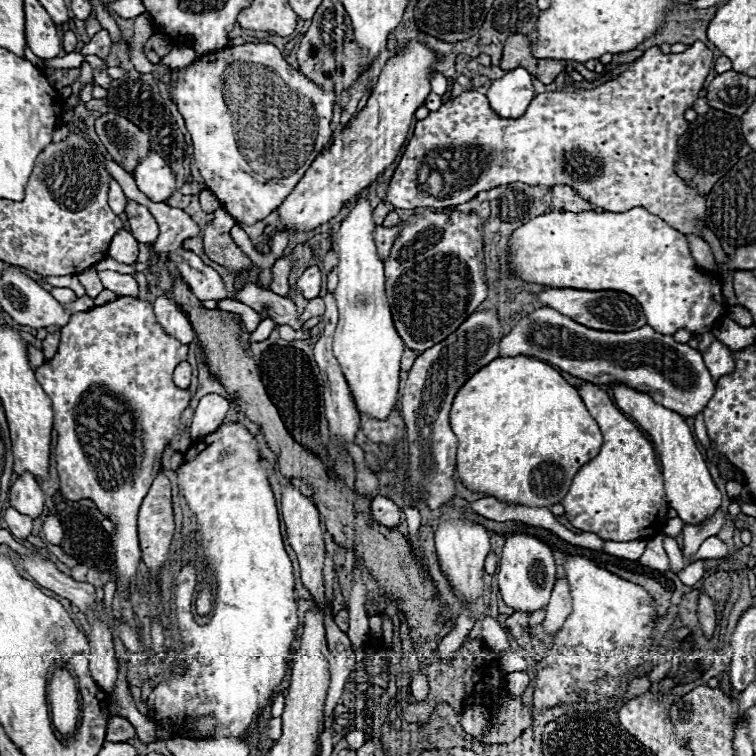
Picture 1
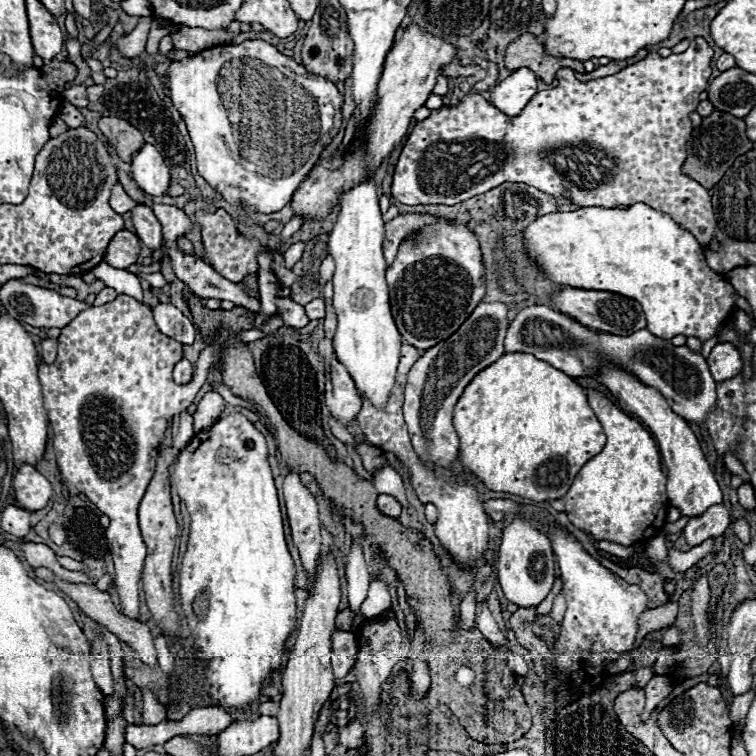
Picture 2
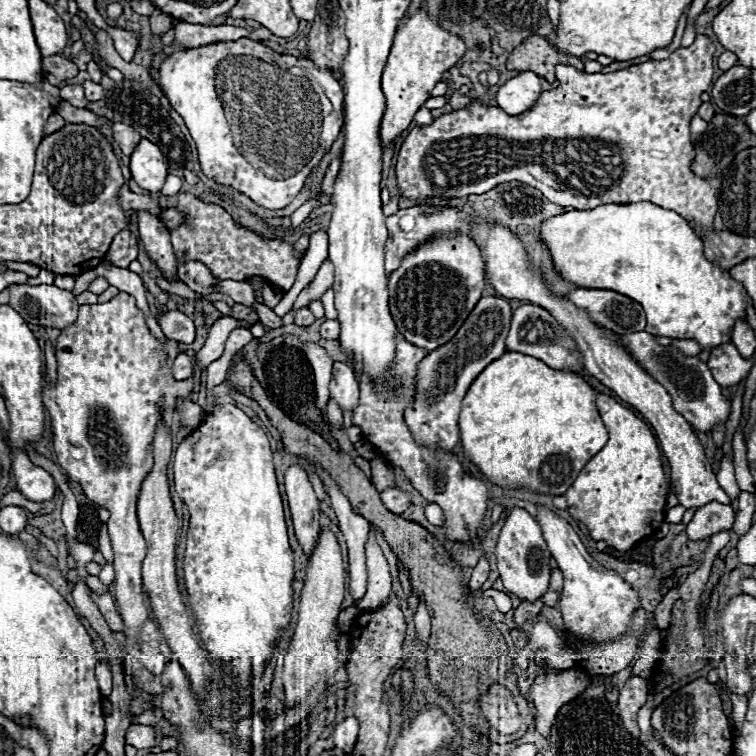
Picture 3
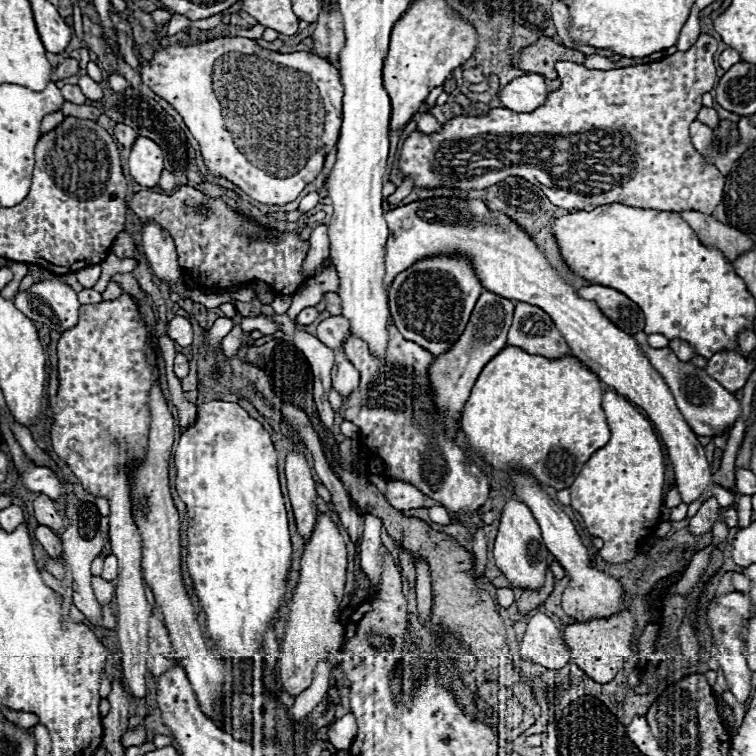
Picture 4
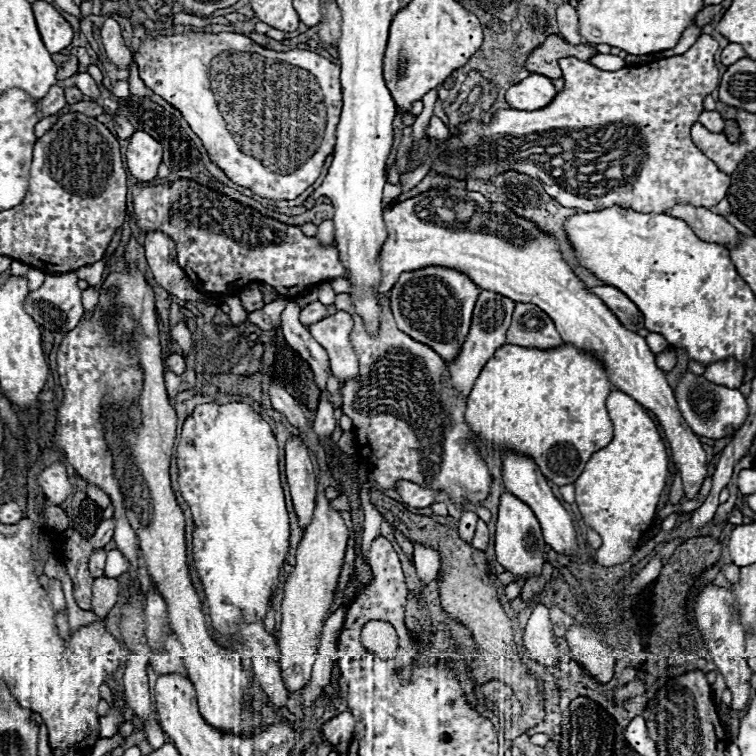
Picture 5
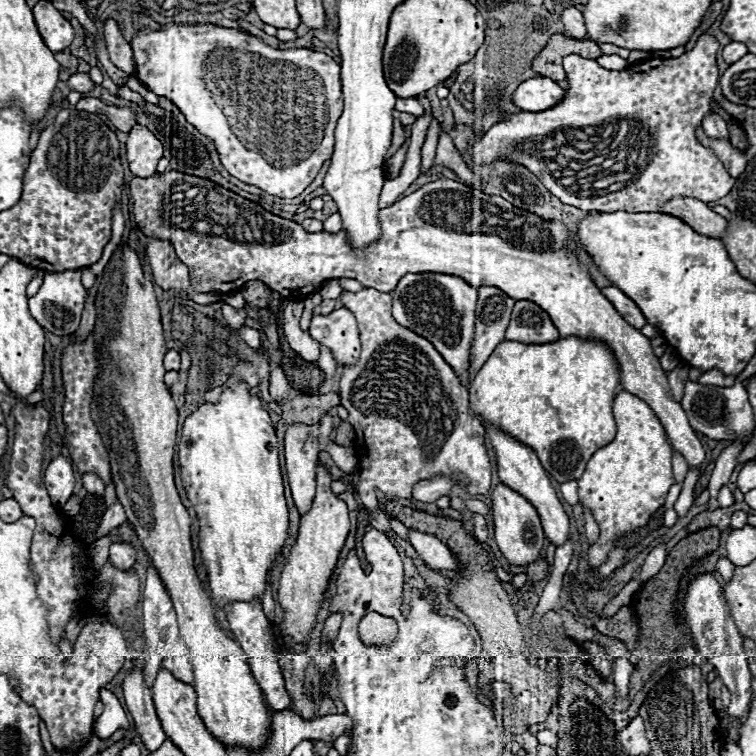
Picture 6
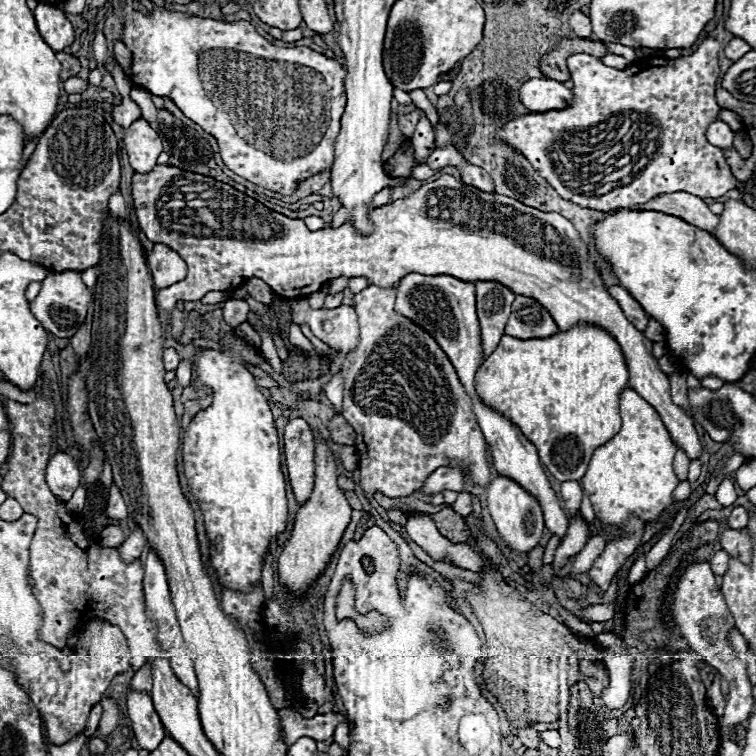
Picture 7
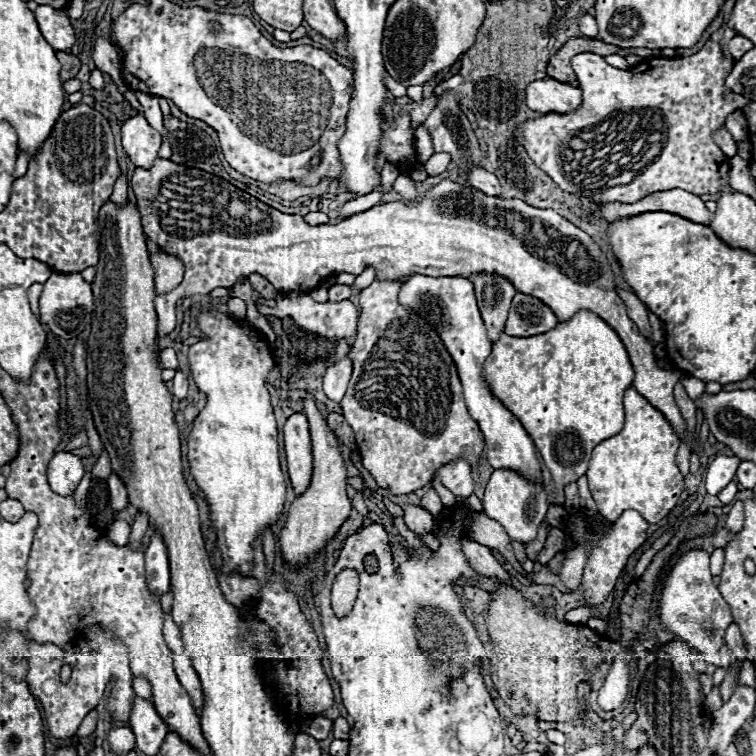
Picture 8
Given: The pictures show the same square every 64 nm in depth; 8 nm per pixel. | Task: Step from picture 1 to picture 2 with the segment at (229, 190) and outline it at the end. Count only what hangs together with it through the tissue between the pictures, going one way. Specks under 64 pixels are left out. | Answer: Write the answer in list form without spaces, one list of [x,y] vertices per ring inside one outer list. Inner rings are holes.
[[[246,40],[238,46],[226,44],[202,50],[182,62],[172,62],[166,78],[172,104],[182,114],[196,148],[196,164],[200,176],[228,204],[244,206],[244,210],[254,214],[282,210],[340,128],[338,110],[342,96],[338,94],[338,88],[322,76],[308,74],[302,64],[296,64],[292,58],[280,54],[272,44],[264,40]]]

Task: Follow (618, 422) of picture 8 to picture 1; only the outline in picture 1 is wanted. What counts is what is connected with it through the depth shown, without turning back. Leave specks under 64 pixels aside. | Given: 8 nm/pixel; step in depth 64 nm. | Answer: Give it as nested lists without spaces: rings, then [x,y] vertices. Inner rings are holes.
[[[528,356],[496,358],[468,378],[452,402],[450,426],[458,438],[456,472],[464,488],[506,504],[532,508],[550,508],[562,502],[574,474],[590,462],[602,446],[600,428],[588,414],[576,388],[552,366]]]

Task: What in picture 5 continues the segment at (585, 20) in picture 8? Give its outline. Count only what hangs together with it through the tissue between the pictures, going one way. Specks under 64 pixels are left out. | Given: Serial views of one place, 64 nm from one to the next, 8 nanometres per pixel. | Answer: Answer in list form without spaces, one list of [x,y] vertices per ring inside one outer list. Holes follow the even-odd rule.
[[[560,4],[556,8],[556,22],[560,28],[560,38],[564,38],[568,44],[582,44],[580,34],[578,34],[578,16],[576,10],[570,4]]]

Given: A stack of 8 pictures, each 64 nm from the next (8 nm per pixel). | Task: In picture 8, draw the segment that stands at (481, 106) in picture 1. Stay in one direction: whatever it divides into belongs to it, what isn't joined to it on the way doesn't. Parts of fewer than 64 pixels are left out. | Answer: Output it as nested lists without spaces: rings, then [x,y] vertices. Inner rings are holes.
[[[708,40],[704,48],[692,56],[686,58],[644,58],[640,64],[630,66],[628,70],[618,70],[604,62],[602,56],[582,52],[572,58],[572,70],[578,78],[578,88],[582,90],[582,104],[570,112],[570,114],[544,114],[534,120],[526,120],[516,126],[520,132],[520,140],[528,152],[528,156],[534,160],[534,164],[546,172],[566,194],[578,194],[580,198],[586,196],[584,192],[576,190],[576,182],[572,170],[576,164],[582,164],[580,158],[584,156],[604,156],[600,160],[604,162],[618,162],[622,156],[630,156],[634,180],[630,184],[614,186],[614,188],[602,188],[596,190],[586,200],[594,204],[608,204],[608,202],[622,202],[632,204],[636,200],[642,200],[644,196],[660,190],[672,190],[682,188],[692,194],[720,194],[730,178],[730,162],[726,154],[714,144],[712,132],[724,124],[726,116],[734,110],[742,108],[750,100],[744,100],[742,96],[730,94],[728,100],[722,98],[722,94],[728,90],[724,88],[724,76],[728,76],[732,68],[732,62],[728,62],[722,56],[722,50],[718,42]]]

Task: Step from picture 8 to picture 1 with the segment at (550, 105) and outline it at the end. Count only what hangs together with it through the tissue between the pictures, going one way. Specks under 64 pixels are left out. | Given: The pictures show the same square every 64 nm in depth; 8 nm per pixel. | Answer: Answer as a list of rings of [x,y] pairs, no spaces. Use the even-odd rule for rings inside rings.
[[[524,68],[508,70],[486,92],[492,112],[500,118],[520,118],[534,98],[532,76]]]

